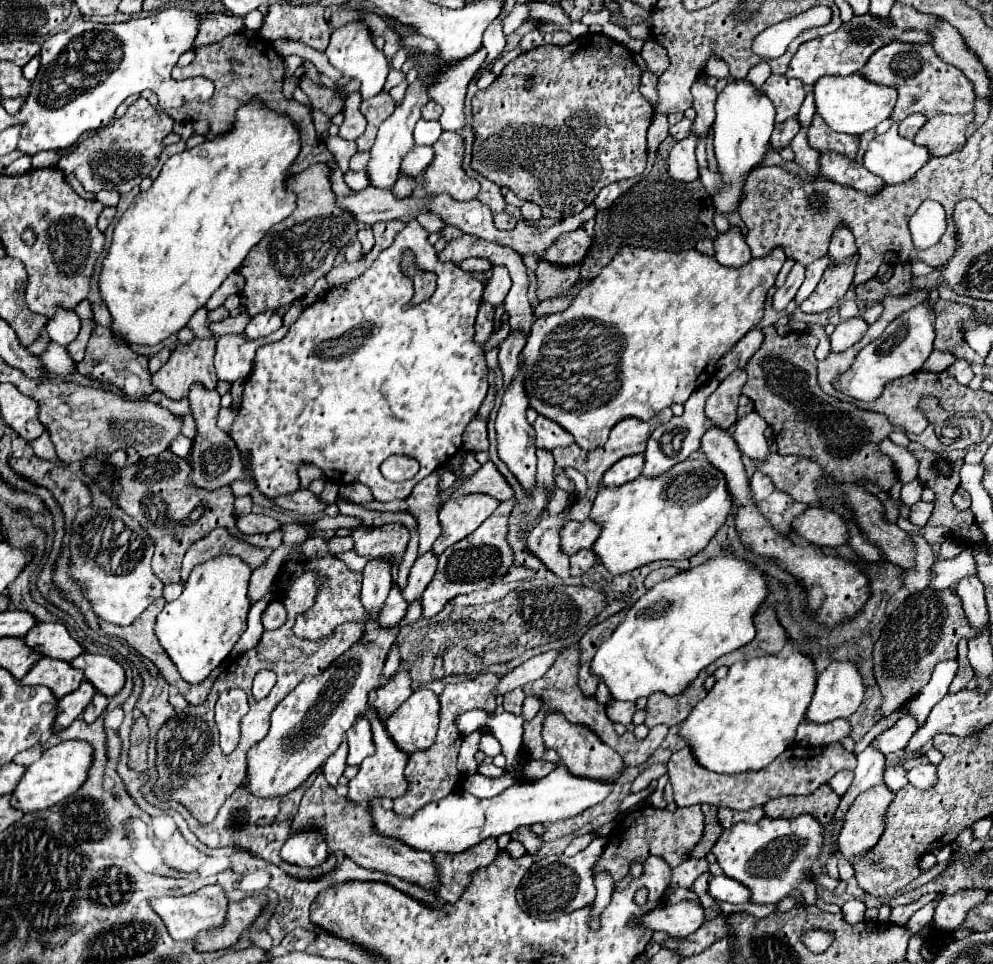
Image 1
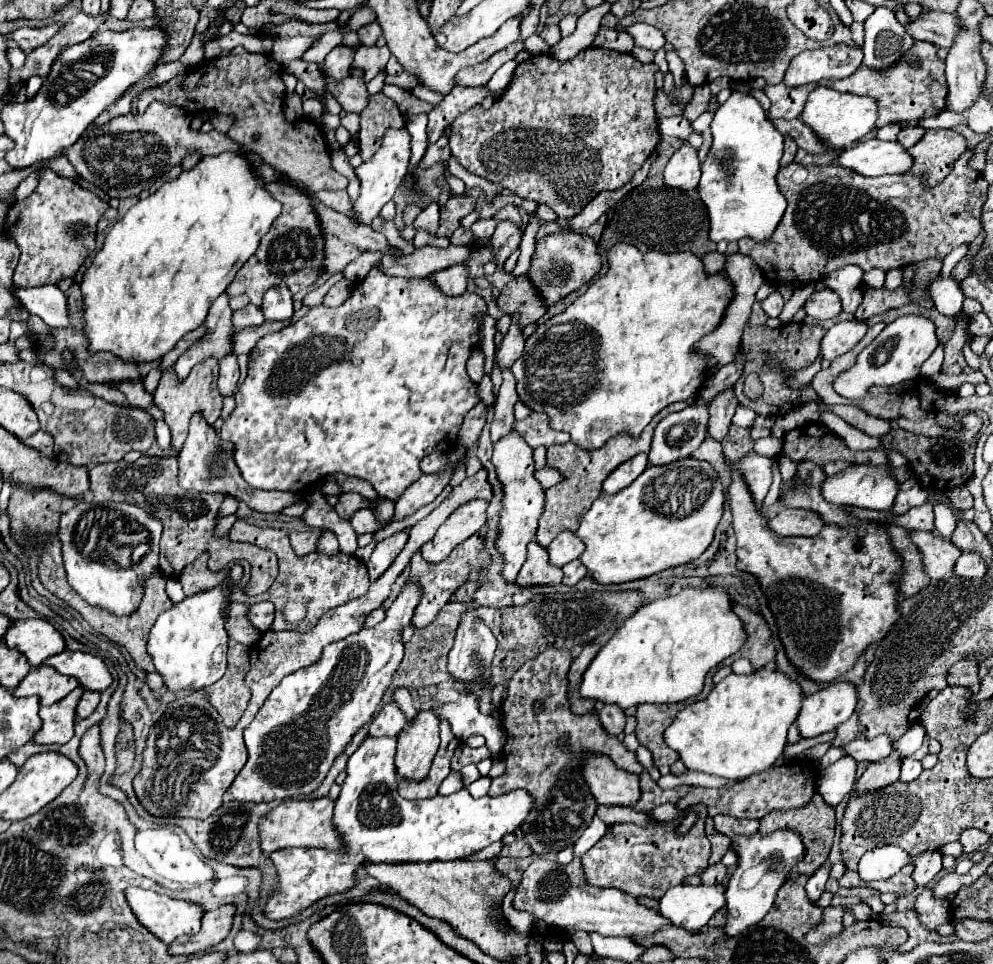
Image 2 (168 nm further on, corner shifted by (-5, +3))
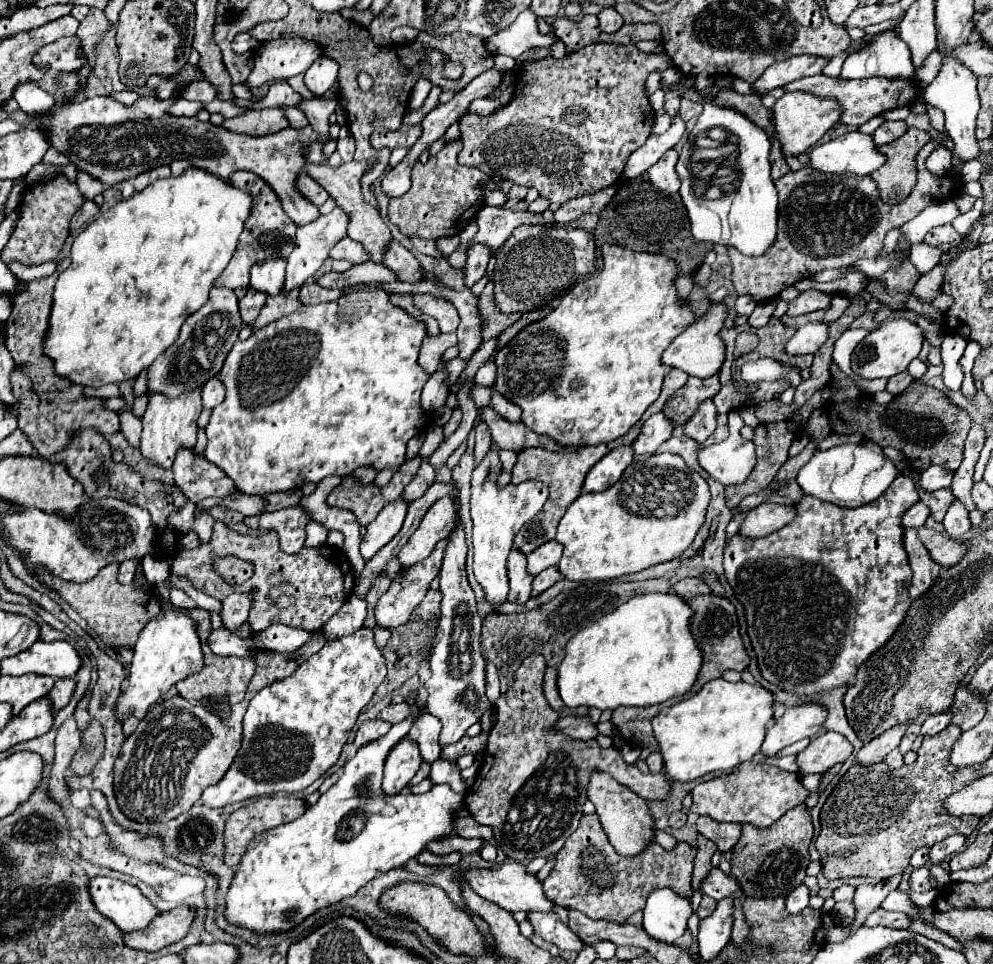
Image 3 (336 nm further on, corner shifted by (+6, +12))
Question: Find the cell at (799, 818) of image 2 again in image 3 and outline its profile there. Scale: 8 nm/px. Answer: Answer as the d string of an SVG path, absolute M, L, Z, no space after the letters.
M797 805L787 811L769 829L753 829L753 825L743 827L743 835L733 847L731 875L741 885L745 897L777 897L789 895L805 879L805 869L809 865L807 847L813 839L811 815L805 805Z

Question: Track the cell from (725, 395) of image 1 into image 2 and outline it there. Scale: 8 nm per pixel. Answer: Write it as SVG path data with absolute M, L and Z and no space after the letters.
M728 388L720 392L712 402L710 402L710 422L708 422L708 434L716 440L722 440L728 434L734 410L738 406L738 400L734 396L734 390Z

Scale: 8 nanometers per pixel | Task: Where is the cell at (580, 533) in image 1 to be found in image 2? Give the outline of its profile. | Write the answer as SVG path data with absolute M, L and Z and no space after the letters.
M572 530L560 532L558 538L548 546L550 562L556 566L564 566L570 560L580 558L582 552L584 552L584 542Z

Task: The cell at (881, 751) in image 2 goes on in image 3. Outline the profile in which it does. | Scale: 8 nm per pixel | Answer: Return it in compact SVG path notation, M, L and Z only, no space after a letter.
M823 733L797 755L799 777L807 773L825 773L833 765L843 763L853 753L853 745L839 733Z

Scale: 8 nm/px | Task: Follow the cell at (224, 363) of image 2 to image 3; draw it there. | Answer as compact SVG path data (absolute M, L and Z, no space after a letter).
M217 377L209 379L201 391L201 401L203 401L203 409L215 409L221 401L223 401L223 385Z

